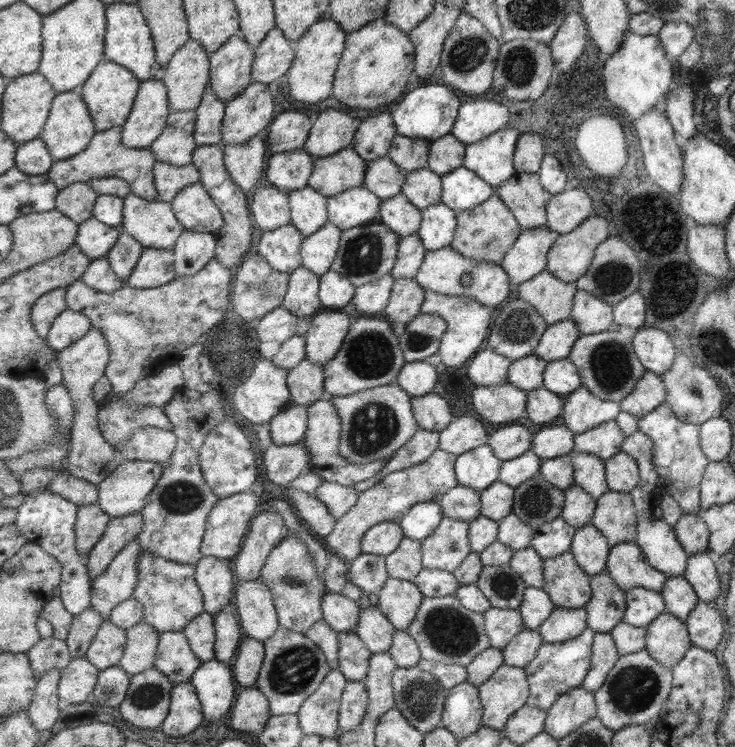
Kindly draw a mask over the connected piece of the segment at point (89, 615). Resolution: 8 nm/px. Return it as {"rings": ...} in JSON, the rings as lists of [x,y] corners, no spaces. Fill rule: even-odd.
{"rings":[[[92,607],[74,618],[66,640],[72,658],[83,658],[86,656],[94,636],[104,621],[102,616]]]}

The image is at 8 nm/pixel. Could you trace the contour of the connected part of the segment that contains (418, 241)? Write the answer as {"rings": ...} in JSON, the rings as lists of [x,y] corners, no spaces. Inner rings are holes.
{"rings":[[[418,233],[401,238],[399,251],[392,275],[394,278],[415,278],[428,252],[422,238]]]}

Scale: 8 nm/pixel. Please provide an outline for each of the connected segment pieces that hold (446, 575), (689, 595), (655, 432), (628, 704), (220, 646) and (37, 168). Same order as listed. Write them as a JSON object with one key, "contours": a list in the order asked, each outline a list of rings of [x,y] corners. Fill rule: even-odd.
{"contours":[[[[424,568],[420,576],[415,580],[417,586],[421,588],[424,596],[443,597],[456,595],[460,588],[460,579],[453,572],[447,570],[431,570]]],[[[682,576],[666,577],[659,594],[663,600],[664,612],[672,614],[681,622],[685,622],[698,602],[691,585]]],[[[665,402],[636,421],[636,430],[646,434],[653,444],[652,462],[659,487],[679,505],[682,514],[696,514],[700,510],[699,483],[708,464],[698,443],[699,424],[681,422]]],[[[646,650],[618,655],[603,684],[593,693],[595,716],[605,728],[613,731],[628,724],[652,723],[668,697],[671,681],[670,669],[651,658]]],[[[221,611],[214,615],[216,622],[216,659],[227,663],[227,660],[235,658],[237,650],[240,650],[242,626],[235,614]]],[[[40,137],[19,145],[16,150],[16,167],[33,176],[48,173],[55,161]]]]}

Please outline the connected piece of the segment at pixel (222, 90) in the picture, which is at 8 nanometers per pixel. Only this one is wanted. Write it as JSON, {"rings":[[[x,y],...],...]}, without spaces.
{"rings":[[[242,35],[231,37],[210,55],[210,85],[223,101],[238,97],[252,83],[256,49]]]}

